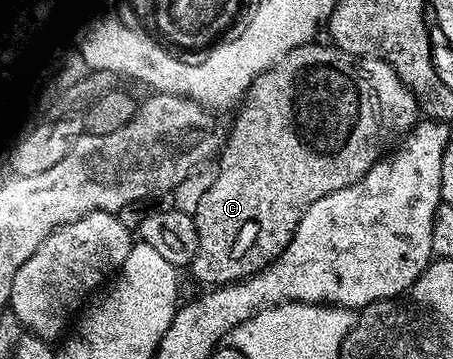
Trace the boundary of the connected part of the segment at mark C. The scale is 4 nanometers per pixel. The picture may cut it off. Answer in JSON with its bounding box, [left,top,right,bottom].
[192,44,420,284]

